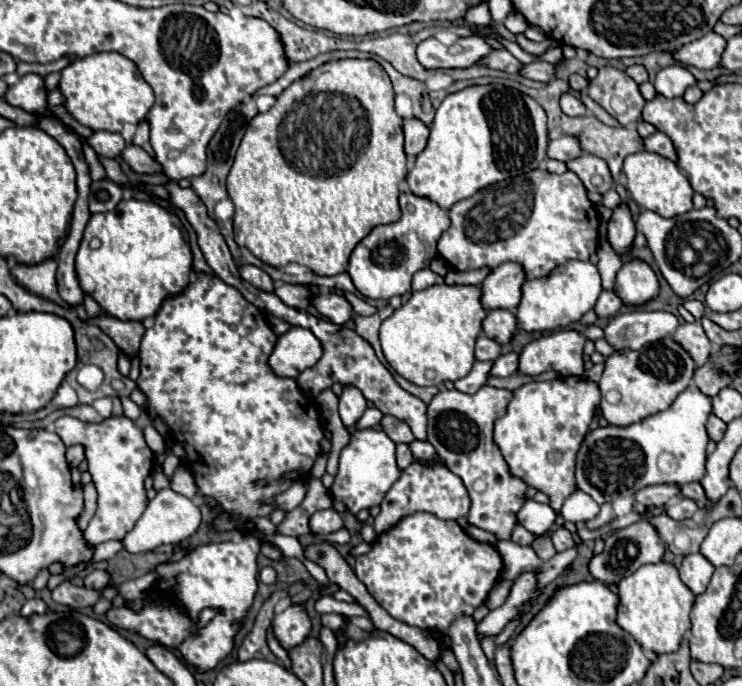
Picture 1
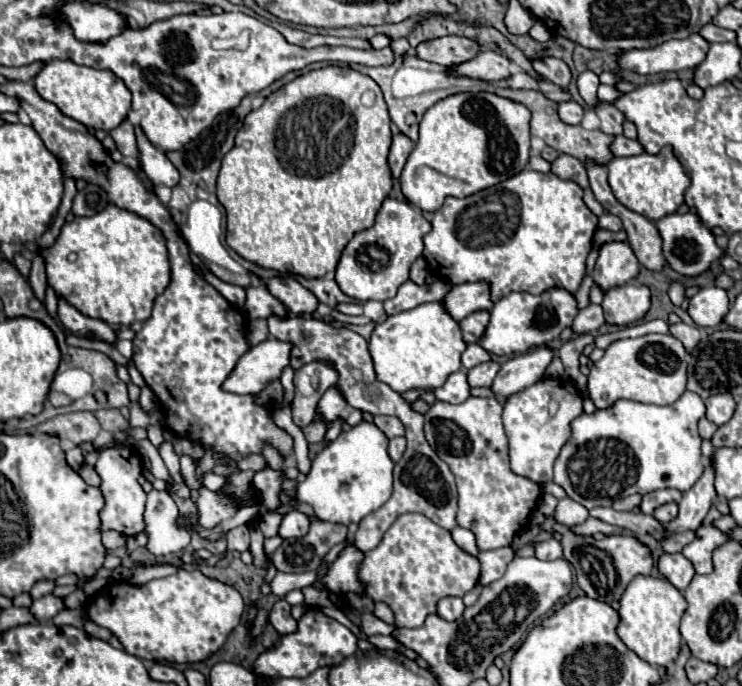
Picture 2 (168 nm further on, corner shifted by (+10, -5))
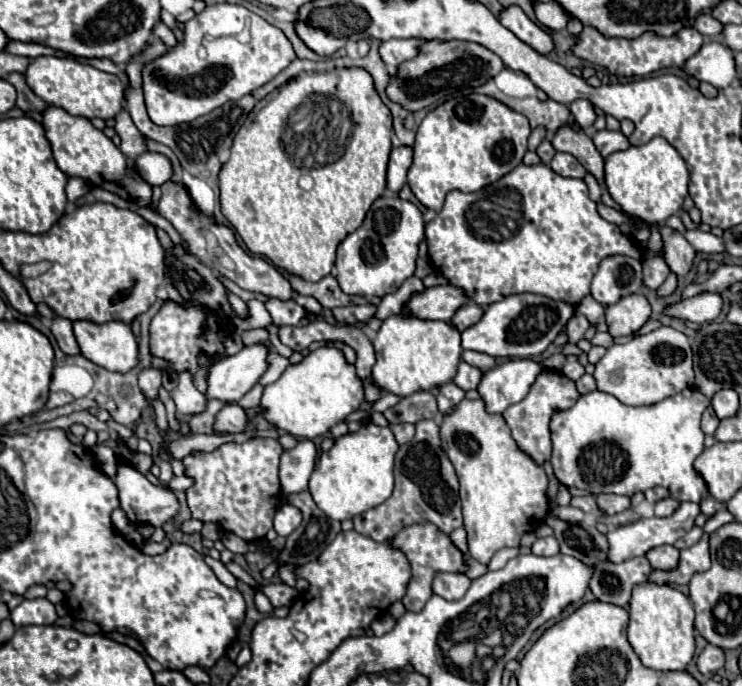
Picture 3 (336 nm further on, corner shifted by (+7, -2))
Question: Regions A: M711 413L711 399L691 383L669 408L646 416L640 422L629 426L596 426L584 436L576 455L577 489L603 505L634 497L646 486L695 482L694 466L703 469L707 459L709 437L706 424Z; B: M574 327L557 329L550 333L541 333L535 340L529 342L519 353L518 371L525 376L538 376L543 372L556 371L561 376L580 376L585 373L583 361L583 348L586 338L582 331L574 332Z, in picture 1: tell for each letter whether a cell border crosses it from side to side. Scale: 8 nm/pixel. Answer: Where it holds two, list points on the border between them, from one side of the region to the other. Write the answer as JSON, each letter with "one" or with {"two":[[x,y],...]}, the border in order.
{"A":"one","B":"one"}

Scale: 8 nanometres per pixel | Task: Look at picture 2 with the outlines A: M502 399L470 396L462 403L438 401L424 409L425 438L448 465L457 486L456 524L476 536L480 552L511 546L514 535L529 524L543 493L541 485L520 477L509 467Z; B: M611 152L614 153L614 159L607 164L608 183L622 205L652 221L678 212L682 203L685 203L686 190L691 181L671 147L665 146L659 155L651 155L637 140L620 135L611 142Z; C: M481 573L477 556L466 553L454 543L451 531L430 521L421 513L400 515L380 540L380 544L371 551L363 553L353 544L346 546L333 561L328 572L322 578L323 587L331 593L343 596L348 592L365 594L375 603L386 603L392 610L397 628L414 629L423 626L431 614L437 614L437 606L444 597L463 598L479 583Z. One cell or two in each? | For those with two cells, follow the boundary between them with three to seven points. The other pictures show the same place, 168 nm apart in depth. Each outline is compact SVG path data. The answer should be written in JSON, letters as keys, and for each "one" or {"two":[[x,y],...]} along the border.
{"A":"one","B":{"two":[[645,152],[631,156],[614,156]]},"C":{"two":[[363,553],[363,557],[356,569],[357,579],[363,593]]}}

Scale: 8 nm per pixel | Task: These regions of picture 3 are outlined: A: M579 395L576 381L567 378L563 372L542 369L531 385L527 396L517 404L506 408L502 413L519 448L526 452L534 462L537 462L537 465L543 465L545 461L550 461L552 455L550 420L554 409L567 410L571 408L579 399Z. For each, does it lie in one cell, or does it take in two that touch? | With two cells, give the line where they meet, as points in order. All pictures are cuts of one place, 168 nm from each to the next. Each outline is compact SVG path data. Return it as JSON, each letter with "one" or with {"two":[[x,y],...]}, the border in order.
{"A":"one"}

